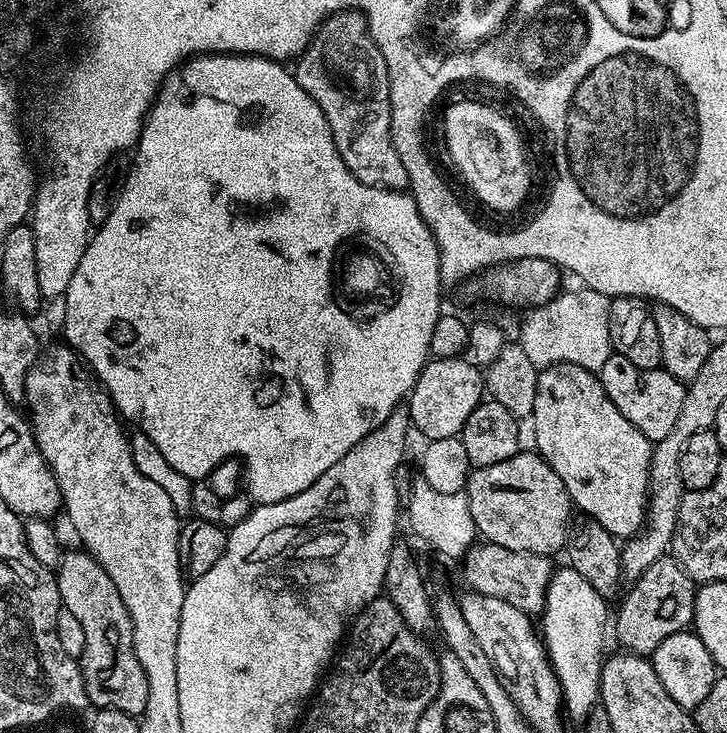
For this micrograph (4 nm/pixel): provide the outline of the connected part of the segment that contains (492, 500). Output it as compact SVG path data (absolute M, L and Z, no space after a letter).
M521 450L506 458L506 462L472 468L468 473L466 495L470 518L474 518L477 533L487 543L549 558L565 547L574 505L566 486L562 486L562 478L550 470L539 452Z

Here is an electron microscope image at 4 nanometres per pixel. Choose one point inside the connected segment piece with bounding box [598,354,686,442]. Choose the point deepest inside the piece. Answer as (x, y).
(651, 400)

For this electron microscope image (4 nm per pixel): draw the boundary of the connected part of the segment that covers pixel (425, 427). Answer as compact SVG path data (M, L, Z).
M465 358L429 359L416 385L412 387L406 400L408 416L412 420L412 428L424 435L425 441L441 440L451 436L460 436L464 431L466 418L485 399L486 380L481 369Z

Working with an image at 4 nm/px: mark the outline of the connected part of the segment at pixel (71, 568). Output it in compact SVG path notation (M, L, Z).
M65 551L54 575L63 611L74 614L74 618L78 618L82 625L82 631L86 633L86 646L78 659L88 703L93 709L122 710L139 717L146 710L148 679L138 654L134 654L132 619L110 574L106 574L104 567L92 557L91 552L79 551Z

